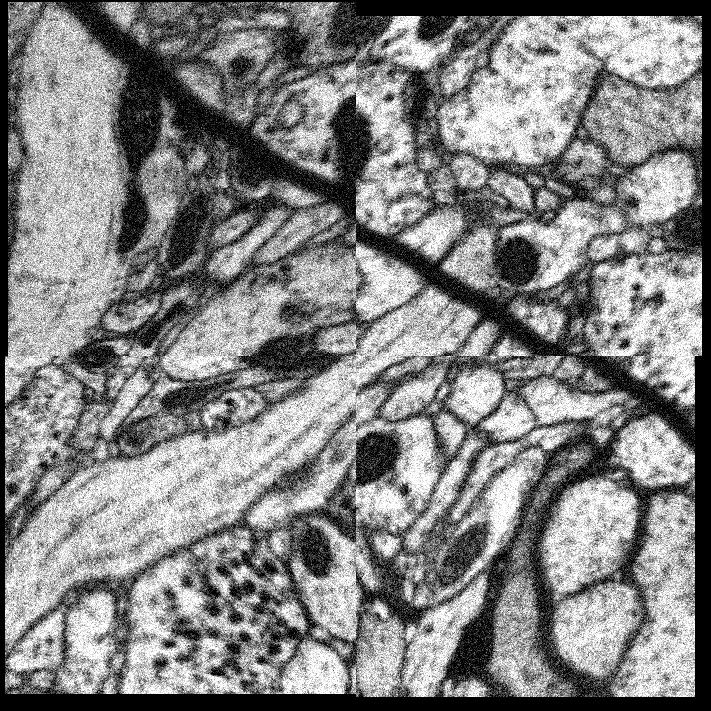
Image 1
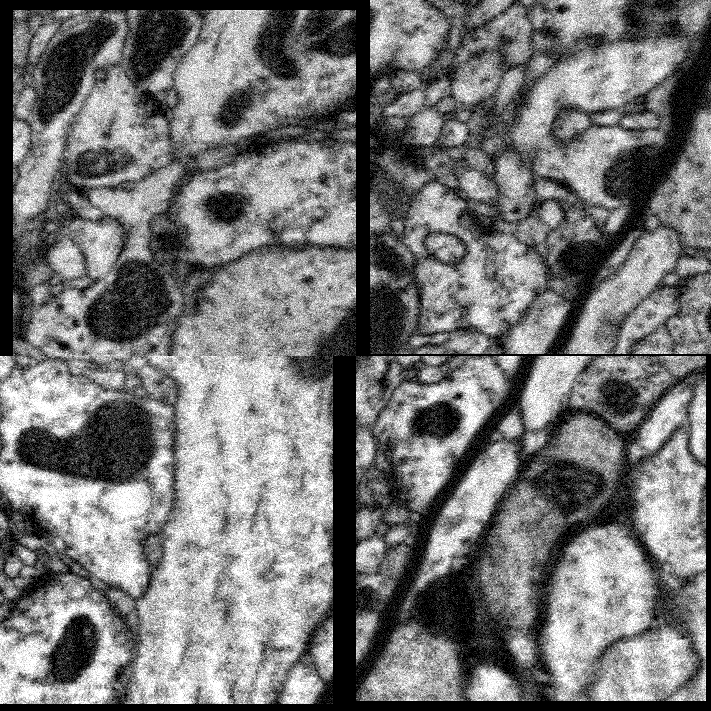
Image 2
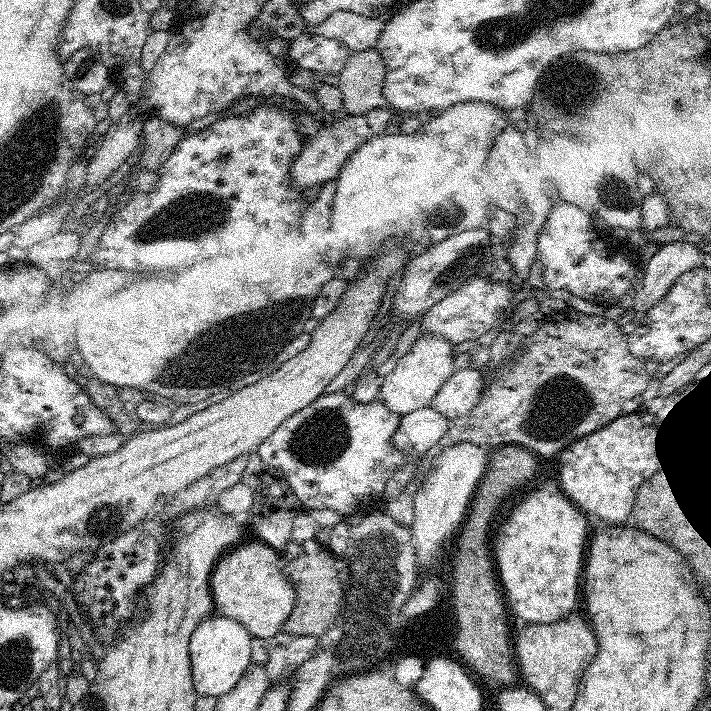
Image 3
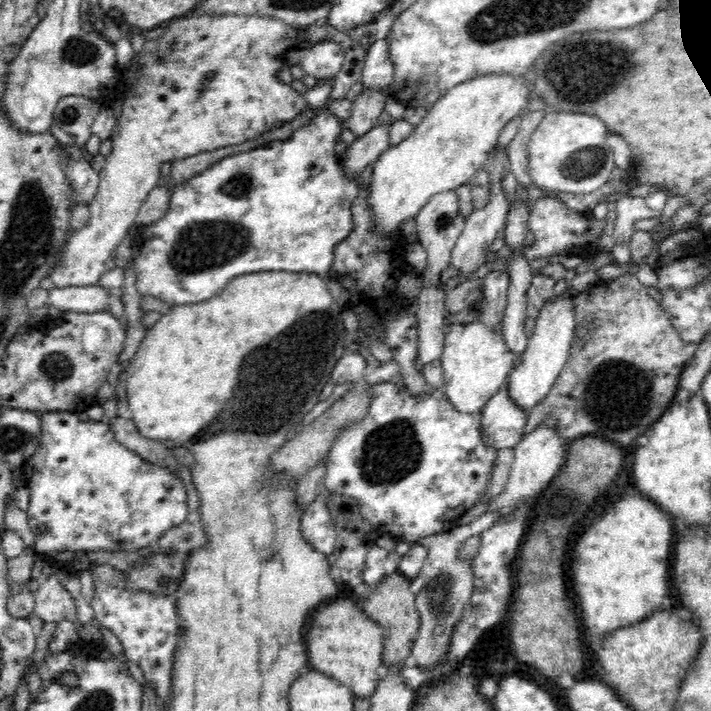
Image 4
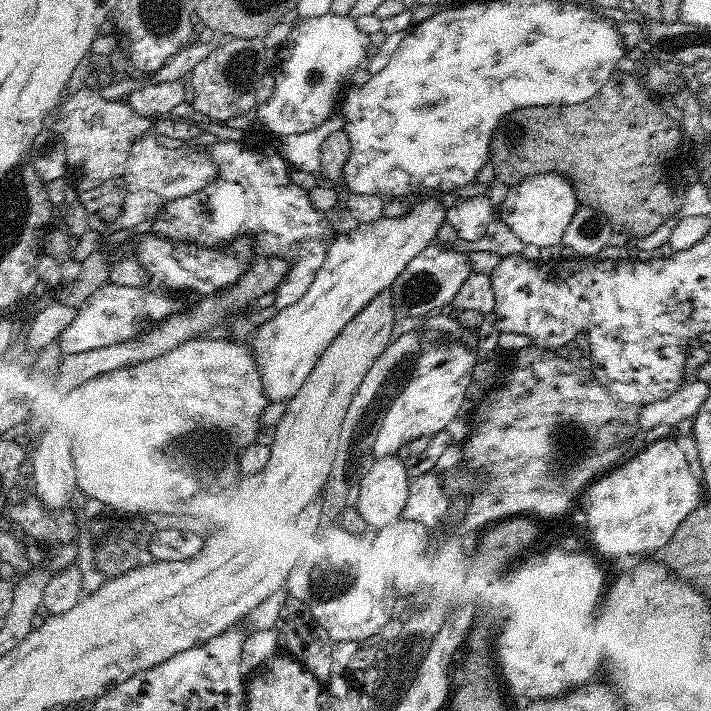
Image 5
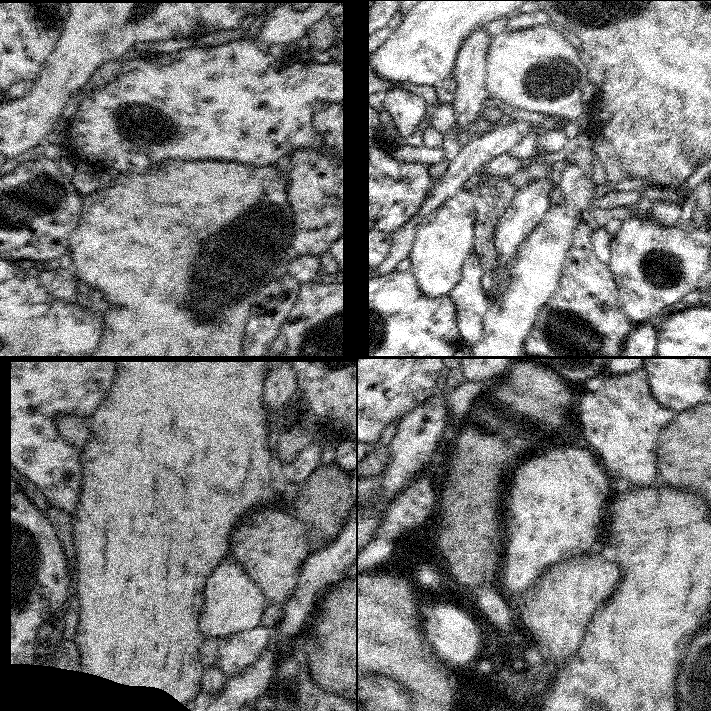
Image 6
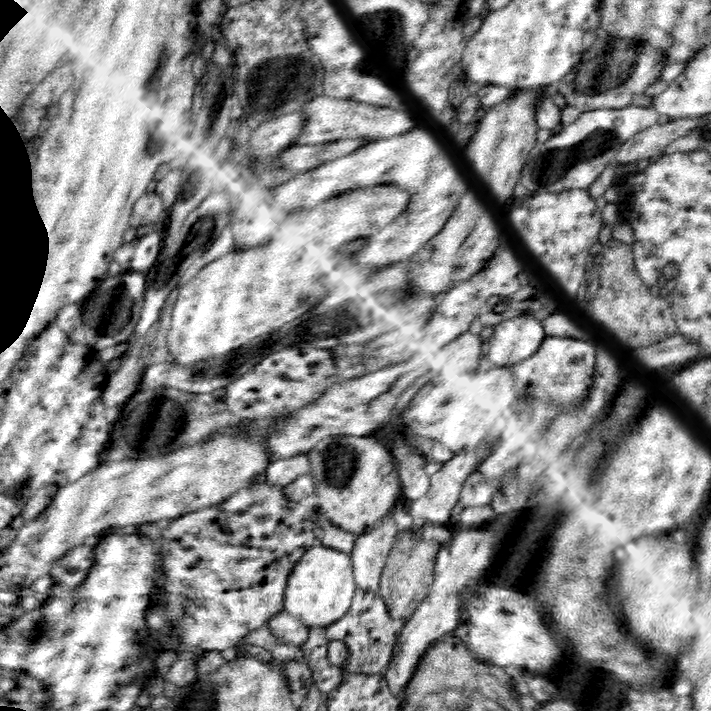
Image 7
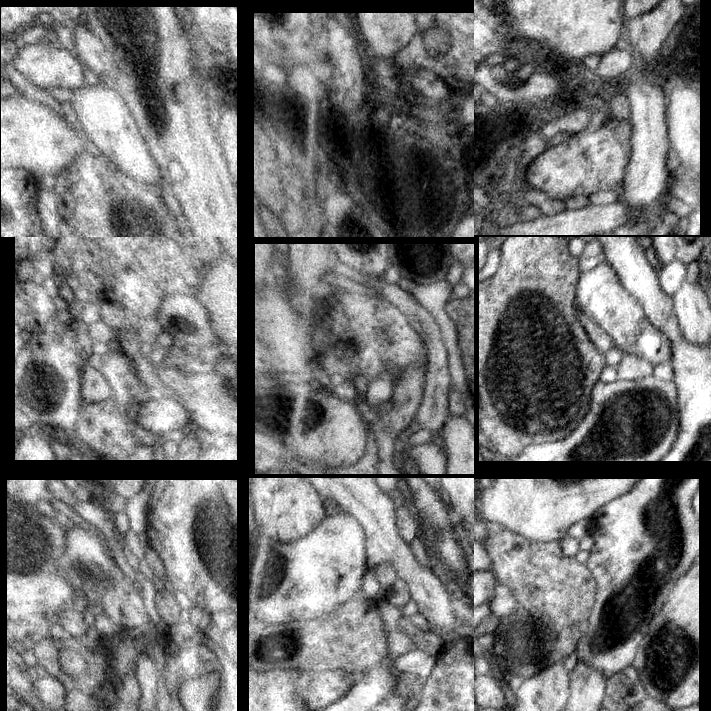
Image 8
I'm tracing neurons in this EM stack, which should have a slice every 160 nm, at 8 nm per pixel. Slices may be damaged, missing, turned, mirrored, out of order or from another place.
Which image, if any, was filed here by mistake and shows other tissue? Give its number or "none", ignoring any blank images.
8

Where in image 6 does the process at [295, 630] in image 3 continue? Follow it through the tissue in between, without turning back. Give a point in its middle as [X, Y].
[322, 503]

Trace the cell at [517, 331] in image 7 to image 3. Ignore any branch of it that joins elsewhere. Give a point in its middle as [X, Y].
[412, 384]

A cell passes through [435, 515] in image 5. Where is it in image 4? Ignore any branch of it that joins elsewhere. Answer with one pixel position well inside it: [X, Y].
[548, 348]

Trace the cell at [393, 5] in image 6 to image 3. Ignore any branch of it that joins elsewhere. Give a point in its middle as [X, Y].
[319, 162]

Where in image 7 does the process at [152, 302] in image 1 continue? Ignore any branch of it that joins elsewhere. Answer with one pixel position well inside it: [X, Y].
[133, 256]

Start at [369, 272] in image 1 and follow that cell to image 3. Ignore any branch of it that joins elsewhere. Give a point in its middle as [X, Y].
[387, 178]

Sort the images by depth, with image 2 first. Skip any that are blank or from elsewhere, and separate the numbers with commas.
2, 6, 4, 3, 5, 1, 7

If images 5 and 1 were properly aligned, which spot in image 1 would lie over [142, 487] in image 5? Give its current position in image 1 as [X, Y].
[221, 357]

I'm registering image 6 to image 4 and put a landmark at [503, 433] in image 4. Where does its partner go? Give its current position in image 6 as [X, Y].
[454, 338]

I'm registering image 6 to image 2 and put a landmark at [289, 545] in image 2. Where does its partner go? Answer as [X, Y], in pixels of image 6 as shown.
[227, 452]

